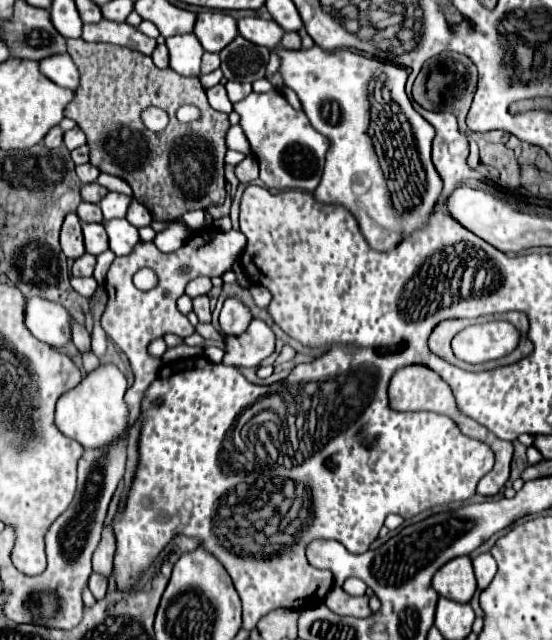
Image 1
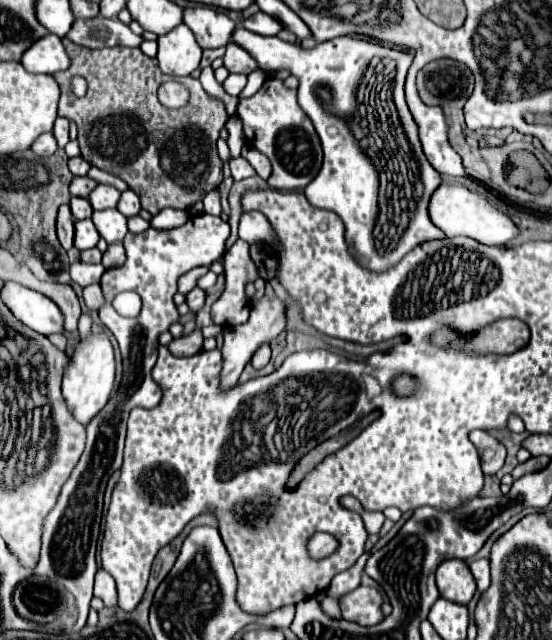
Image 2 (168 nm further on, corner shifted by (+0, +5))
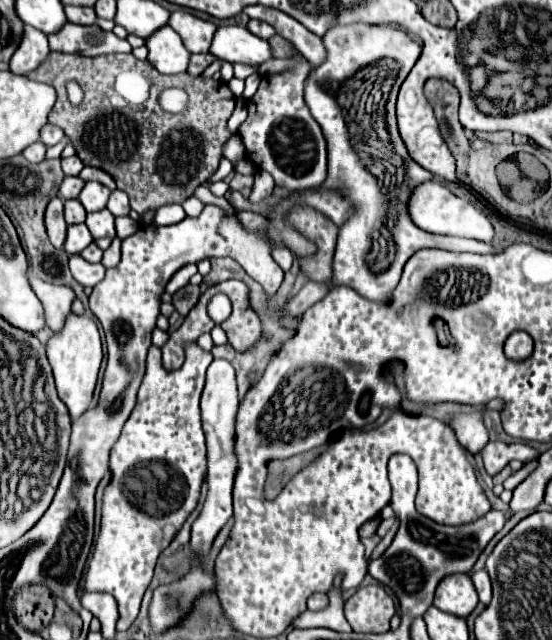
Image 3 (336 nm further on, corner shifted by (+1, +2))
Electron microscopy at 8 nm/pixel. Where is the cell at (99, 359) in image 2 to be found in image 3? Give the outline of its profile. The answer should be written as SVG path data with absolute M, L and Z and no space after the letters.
M69 313L69 319L65 321L63 329L49 337L49 341L45 343L45 349L47 349L47 359L49 359L53 375L55 375L59 399L67 405L71 419L77 419L89 409L89 405L93 401L97 373L99 373L99 367L103 361L101 337L99 337L95 321L85 315Z

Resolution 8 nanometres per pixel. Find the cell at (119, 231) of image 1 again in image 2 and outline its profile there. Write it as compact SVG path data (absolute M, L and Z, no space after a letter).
M102 210L102 212L94 212L92 214L92 222L96 226L96 230L100 232L100 236L108 242L122 242L124 236L128 234L128 226L126 226L126 216L120 214L118 210Z

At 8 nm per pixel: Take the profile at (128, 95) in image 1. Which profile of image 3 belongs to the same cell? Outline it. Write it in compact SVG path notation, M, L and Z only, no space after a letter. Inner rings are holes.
M49 53L45 65L39 65L39 69L33 69L33 73L27 73L25 77L55 87L57 101L49 113L49 123L65 131L83 165L103 169L115 179L117 189L129 195L131 209L135 209L137 213L145 213L147 209L159 209L169 203L183 203L187 197L191 197L193 191L217 171L223 157L223 145L231 137L231 131L227 129L227 119L233 113L235 95L225 85L225 81L221 83L203 75L193 77L187 71L177 75L161 75L149 61L139 61L131 53L101 57L85 57L77 53ZM67 81L77 81L83 89L83 101L77 107L69 103L65 89ZM173 85L185 87L189 95L187 109L181 113L167 113L159 107L157 95Z

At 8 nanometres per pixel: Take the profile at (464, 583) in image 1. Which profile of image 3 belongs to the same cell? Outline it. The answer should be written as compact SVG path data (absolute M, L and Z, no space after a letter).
M461 573L445 577L439 583L439 587L435 591L435 599L433 599L433 605L437 609L463 617L463 619L473 613L477 603L479 603L479 597L477 597L471 577L461 575Z

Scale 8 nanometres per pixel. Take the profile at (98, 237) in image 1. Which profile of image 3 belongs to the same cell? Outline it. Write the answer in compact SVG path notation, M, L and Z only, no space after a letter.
M81 223L81 225L69 225L63 249L67 253L75 255L75 253L81 253L91 241L93 241L93 237L91 237L91 233L89 233L89 229L87 229L85 223Z

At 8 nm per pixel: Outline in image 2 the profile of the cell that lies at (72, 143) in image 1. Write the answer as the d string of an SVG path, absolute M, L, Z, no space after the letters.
M58 118L52 132L54 132L60 148L64 148L64 146L70 142L70 136L68 136L68 120L66 120L66 118Z

